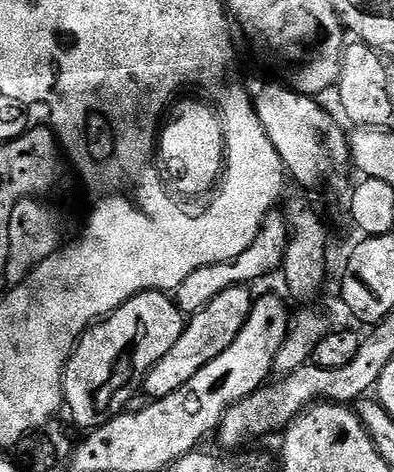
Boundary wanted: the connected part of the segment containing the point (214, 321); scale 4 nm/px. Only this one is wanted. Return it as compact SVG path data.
M248 285L227 288L219 292L219 296L215 296L205 308L188 319L183 336L175 340L175 348L171 348L171 352L167 352L167 356L163 356L163 360L159 360L159 364L155 364L145 378L143 390L144 393L150 394L148 396L150 399L171 396L171 392L183 388L183 384L187 384L187 380L191 380L195 372L211 364L215 356L227 352L227 348L235 344L235 336L243 332L243 324L247 324L247 316L255 301L255 294L249 290L252 289Z

